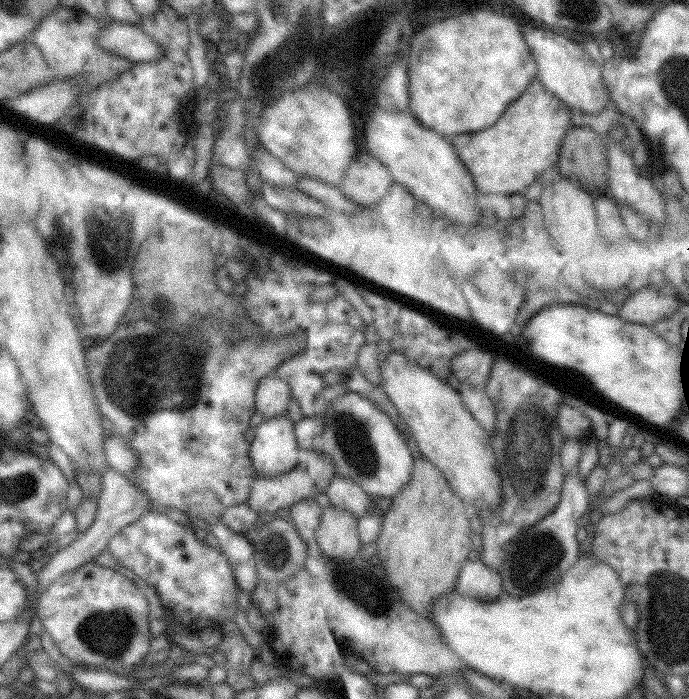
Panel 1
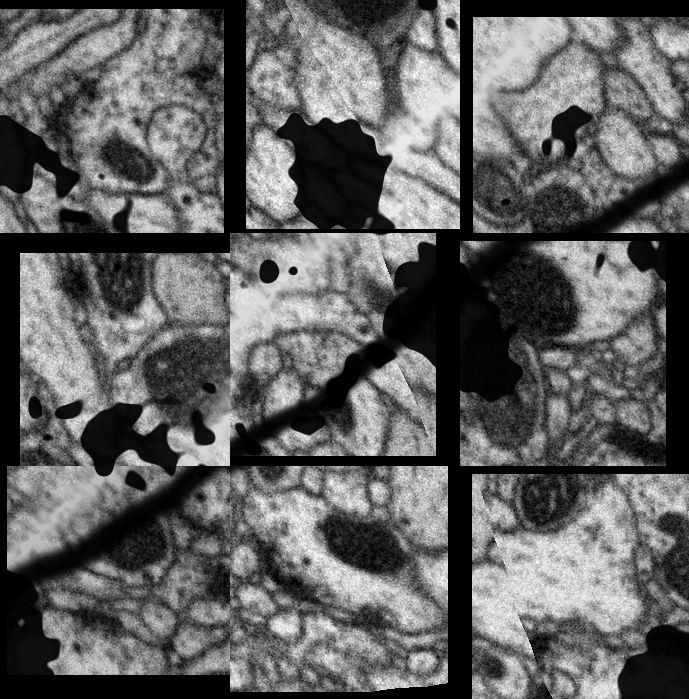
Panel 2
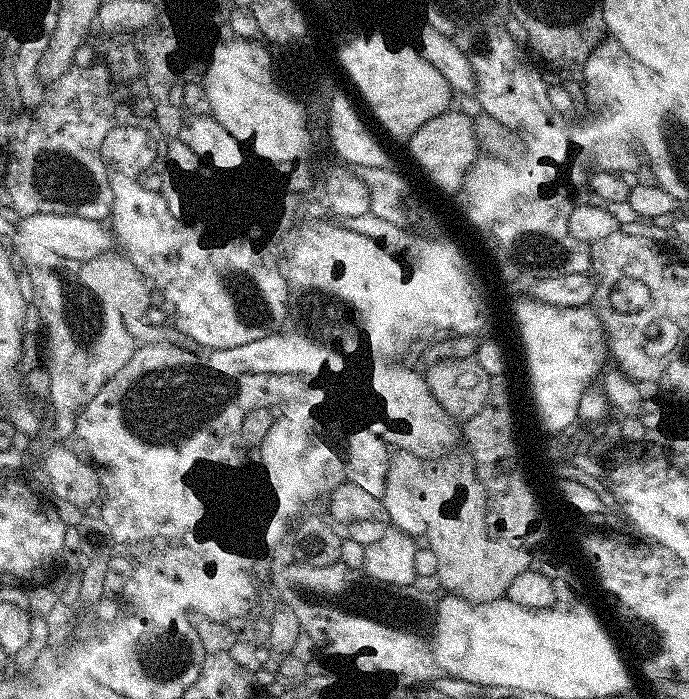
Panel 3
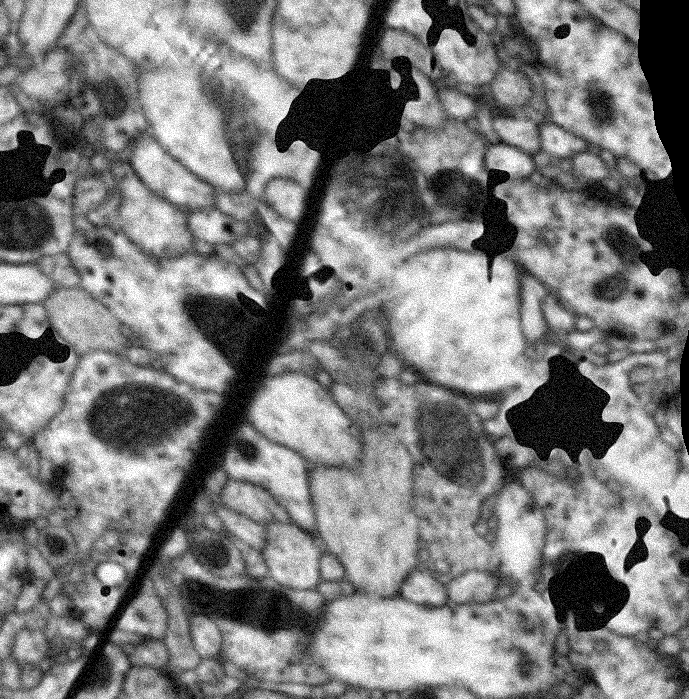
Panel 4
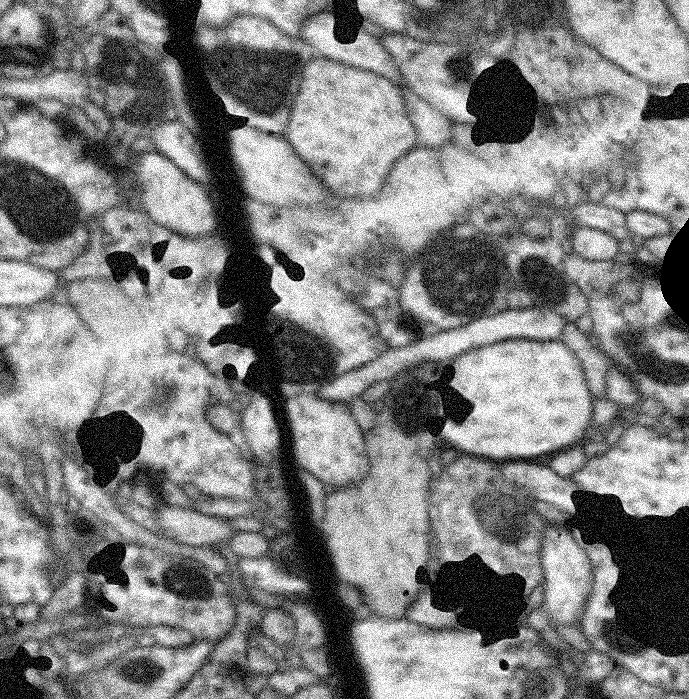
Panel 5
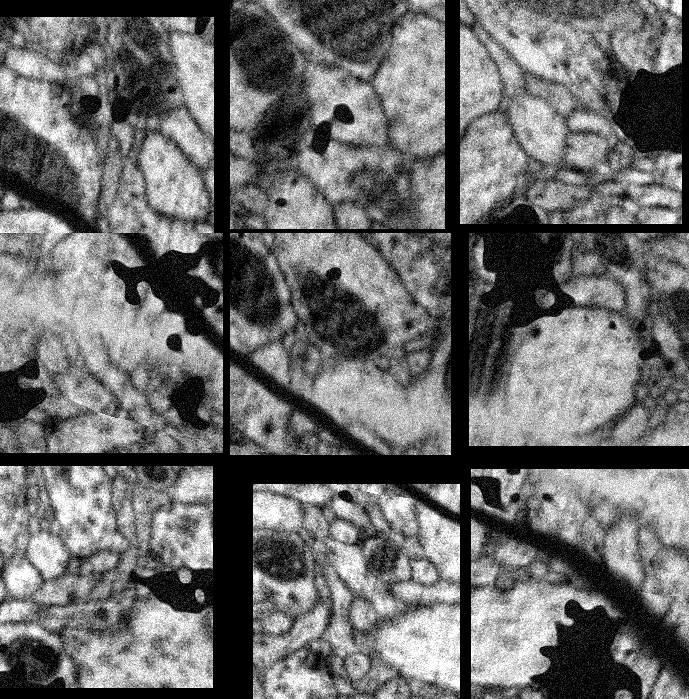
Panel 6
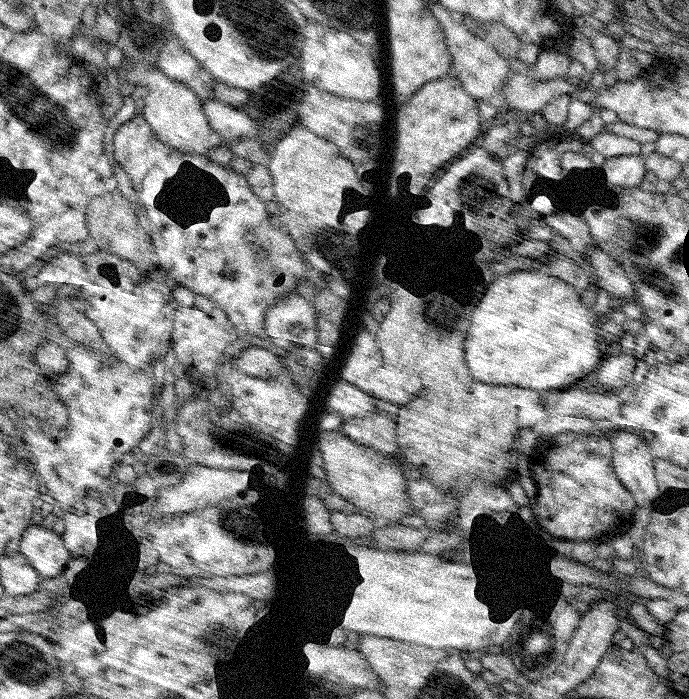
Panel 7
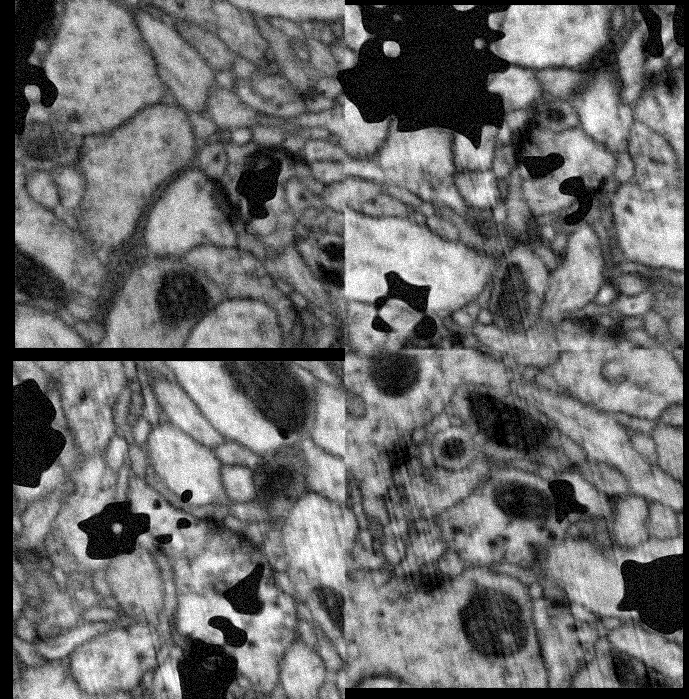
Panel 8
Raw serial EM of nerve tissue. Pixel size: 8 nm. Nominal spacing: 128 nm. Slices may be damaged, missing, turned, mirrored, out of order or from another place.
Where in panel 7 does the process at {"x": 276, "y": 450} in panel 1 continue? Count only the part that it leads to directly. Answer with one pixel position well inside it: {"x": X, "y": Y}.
{"x": 290, "y": 330}

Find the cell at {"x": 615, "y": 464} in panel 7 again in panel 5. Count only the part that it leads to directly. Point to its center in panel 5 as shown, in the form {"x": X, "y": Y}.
{"x": 568, "y": 575}

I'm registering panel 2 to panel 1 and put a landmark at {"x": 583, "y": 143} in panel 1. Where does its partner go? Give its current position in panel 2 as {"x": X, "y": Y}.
{"x": 634, "y": 93}

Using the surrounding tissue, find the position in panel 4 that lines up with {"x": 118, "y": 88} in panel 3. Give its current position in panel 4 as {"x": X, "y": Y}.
{"x": 78, "y": 133}

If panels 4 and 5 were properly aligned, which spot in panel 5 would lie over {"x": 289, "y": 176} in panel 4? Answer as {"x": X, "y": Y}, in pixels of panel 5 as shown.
{"x": 269, "y": 238}

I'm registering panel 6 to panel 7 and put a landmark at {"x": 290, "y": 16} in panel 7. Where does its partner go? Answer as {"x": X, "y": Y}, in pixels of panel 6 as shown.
{"x": 284, "y": 46}

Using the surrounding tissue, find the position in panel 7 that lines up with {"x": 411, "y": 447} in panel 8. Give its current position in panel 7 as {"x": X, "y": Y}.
{"x": 120, "y": 461}

